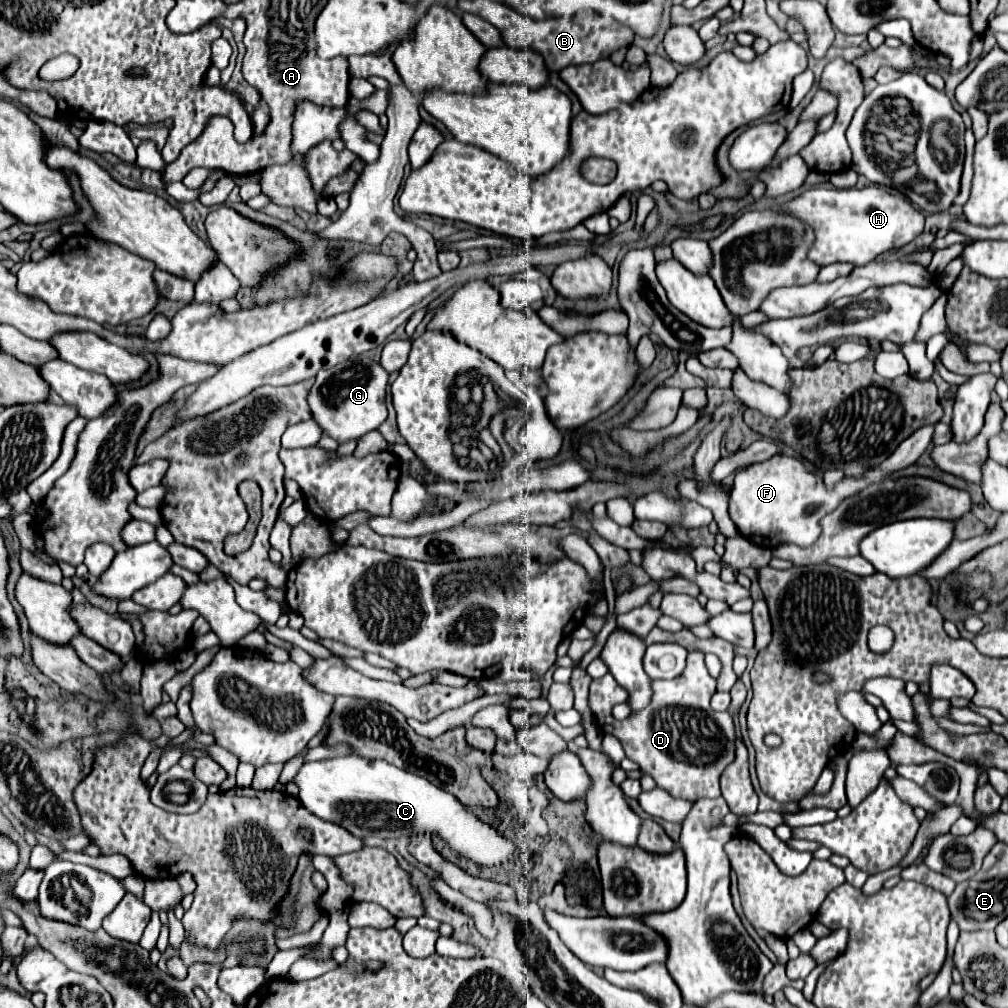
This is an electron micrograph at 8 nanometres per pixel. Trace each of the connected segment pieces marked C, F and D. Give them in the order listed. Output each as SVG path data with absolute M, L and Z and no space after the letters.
M338 756L338 758L326 758L318 762L304 764L298 774L292 778L292 782L298 786L300 802L302 806L312 812L314 816L338 824L346 828L350 834L358 838L366 836L380 836L380 838L398 838L398 836L412 836L414 832L438 832L440 838L444 838L452 850L462 852L462 856L474 860L480 866L494 866L514 856L518 850L516 844L508 842L500 832L492 830L488 824L480 822L472 812L466 810L466 806L460 806L454 796L448 792L436 788L426 778L410 774L402 768L396 768L388 764L386 760L368 760L360 756Z
M934 426L920 428L912 436L908 436L882 464L866 470L862 476L846 476L832 488L828 488L822 480L822 475L808 470L805 462L799 456L776 454L766 462L750 464L736 472L730 502L728 502L728 514L730 520L736 524L740 536L750 540L752 544L764 546L764 548L776 548L780 544L798 544L798 546L810 546L820 536L820 520L838 508L838 504L854 494L860 494L872 484L880 484L888 476L892 476L898 470L908 468L914 464L920 454L928 448L932 440Z
M690 652L686 668L672 680L652 680L650 704L628 716L628 720L616 720L612 706L628 700L628 692L606 674L590 684L588 706L596 718L598 728L620 740L626 758L636 762L646 774L650 774L658 788L666 790L674 798L696 802L700 798L720 796L720 776L724 768L734 760L736 730L728 712L714 712L710 698L716 692L716 680L708 674L702 652Z

